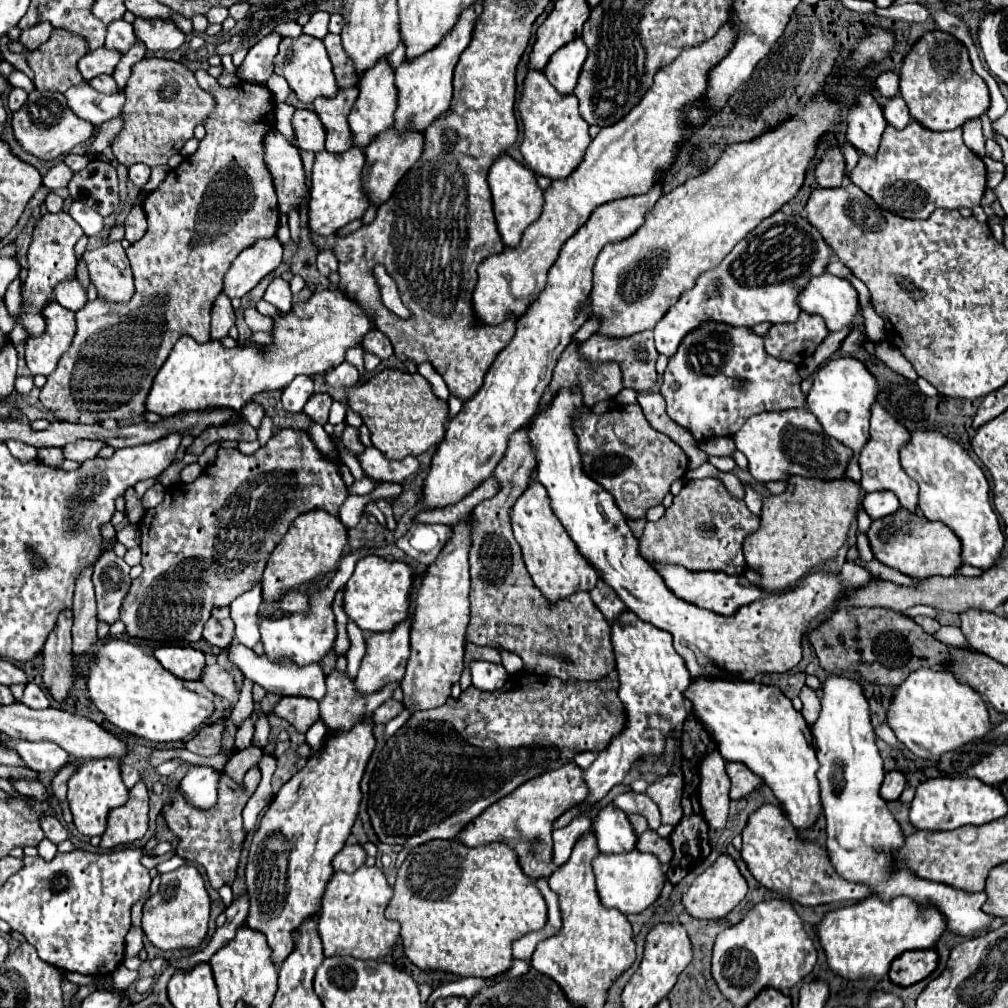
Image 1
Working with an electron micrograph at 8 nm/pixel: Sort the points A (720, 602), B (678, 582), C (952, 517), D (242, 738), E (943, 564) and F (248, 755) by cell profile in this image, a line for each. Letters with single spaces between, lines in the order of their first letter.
A B
C
D
E
F

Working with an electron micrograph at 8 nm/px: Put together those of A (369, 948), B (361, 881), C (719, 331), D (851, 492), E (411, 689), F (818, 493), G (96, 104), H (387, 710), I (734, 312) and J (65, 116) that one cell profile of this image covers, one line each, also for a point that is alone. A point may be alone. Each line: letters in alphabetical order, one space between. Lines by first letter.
A B
C
D F
E
G
H
I
J

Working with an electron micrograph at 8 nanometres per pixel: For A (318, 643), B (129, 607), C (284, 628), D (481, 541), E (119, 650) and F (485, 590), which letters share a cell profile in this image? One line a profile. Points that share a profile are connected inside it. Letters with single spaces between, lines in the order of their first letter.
A C
B
D F
E

